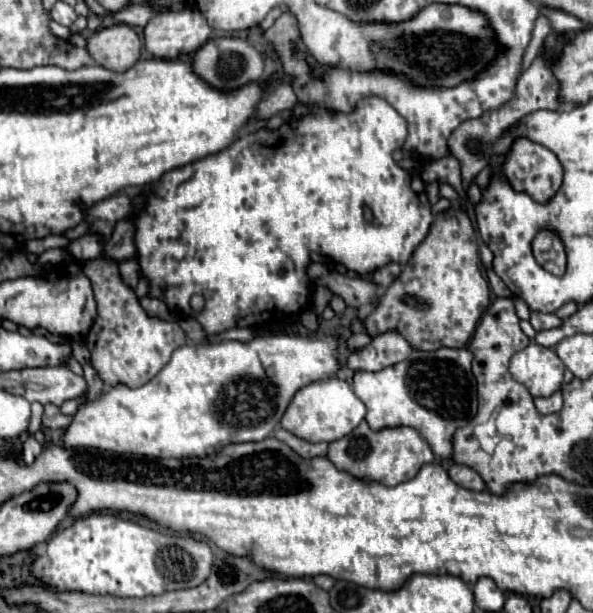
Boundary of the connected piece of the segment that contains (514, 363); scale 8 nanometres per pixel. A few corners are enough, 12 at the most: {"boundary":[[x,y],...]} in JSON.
{"boundary":[[531,342],[509,372],[533,398],[561,388],[565,366],[553,348]]}

